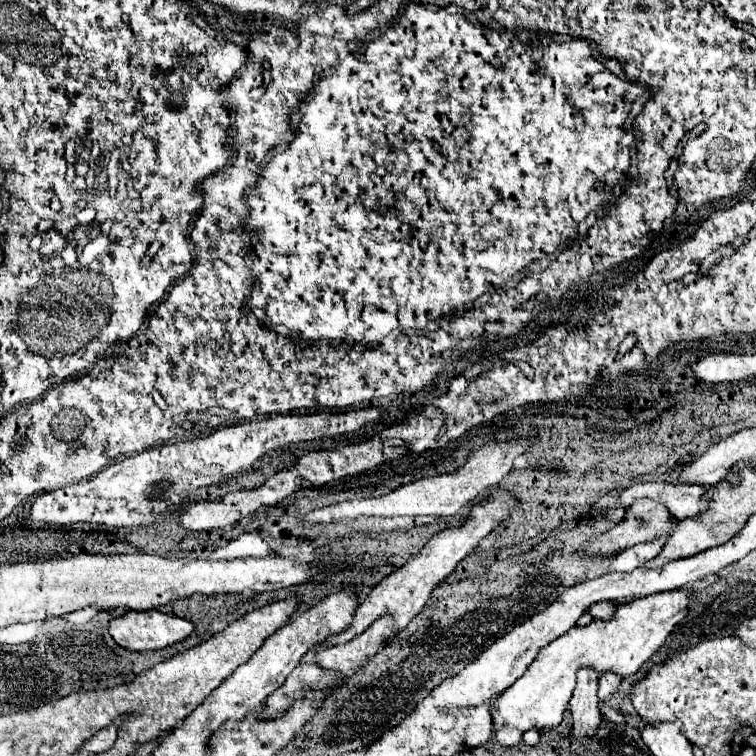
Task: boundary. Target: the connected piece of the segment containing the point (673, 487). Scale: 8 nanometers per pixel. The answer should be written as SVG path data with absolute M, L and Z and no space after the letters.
M650 482L650 484L634 484L620 492L620 506L628 508L634 504L636 498L650 498L662 502L670 514L678 518L696 516L700 510L708 508L708 500L704 500L704 486L682 486L682 484L664 484L664 482Z

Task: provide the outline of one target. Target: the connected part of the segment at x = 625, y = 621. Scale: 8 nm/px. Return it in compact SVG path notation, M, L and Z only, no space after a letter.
M680 588L680 590L660 592L660 594L628 600L628 602L618 602L616 604L616 614L614 614L612 620L606 620L606 622L592 620L588 626L574 626L572 630L562 634L562 638L550 642L550 646L544 646L538 652L538 658L528 666L526 674L522 678L518 678L508 690L504 690L500 694L500 698L496 698L496 702L492 706L492 718L494 718L492 740L496 740L502 746L514 746L522 740L522 734L528 728L536 726L536 728L542 730L542 728L558 726L562 722L562 714L564 714L564 710L566 710L566 706L572 698L578 668L592 668L600 676L604 672L614 672L620 678L626 678L626 676L632 676L634 672L638 672L638 668L664 644L664 640L672 632L672 628L684 620L684 616L690 610L688 606L692 604L692 598L694 598L692 590Z

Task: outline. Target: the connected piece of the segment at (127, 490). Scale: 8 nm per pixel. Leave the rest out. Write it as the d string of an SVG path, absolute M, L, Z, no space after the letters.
M364 408L352 412L318 412L310 416L274 416L236 426L218 428L206 438L190 442L176 442L150 448L142 454L116 462L100 470L86 482L76 482L36 498L32 504L32 518L102 518L92 522L104 522L114 528L148 526L166 516L166 506L178 504L190 494L222 482L228 474L246 472L252 464L266 454L282 446L354 432L364 424L372 424L380 418L380 408Z

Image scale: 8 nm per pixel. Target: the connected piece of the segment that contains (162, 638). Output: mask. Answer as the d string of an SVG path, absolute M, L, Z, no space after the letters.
M160 610L124 612L110 620L110 636L128 650L158 650L184 640L194 630L192 622Z

